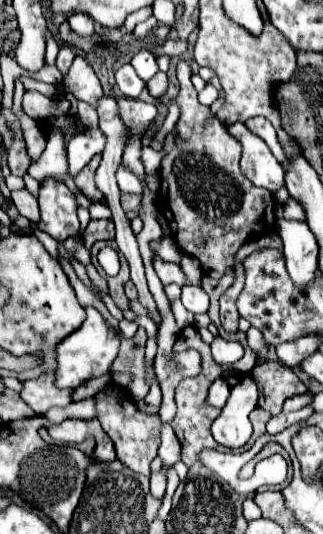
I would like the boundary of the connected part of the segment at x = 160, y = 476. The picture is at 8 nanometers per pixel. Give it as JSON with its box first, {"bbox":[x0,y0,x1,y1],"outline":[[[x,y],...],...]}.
{"bbox":[150,468,166,498],"outline":[[[162,468],[160,472],[152,472],[152,476],[150,476],[150,494],[154,496],[154,498],[162,498],[164,496],[164,492],[166,492],[166,474],[164,474],[166,470]]]}

